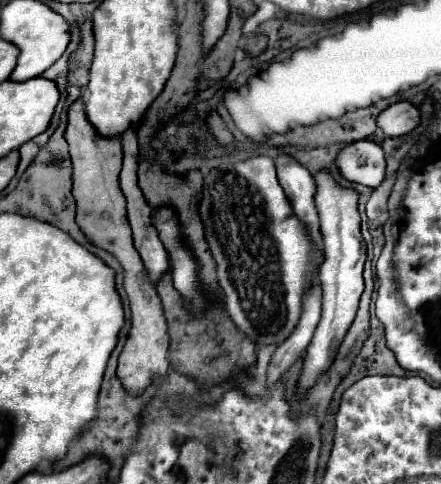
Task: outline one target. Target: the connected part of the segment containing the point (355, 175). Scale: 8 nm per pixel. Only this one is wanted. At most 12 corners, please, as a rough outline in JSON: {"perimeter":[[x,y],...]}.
{"perimeter":[[372,140],[340,150],[346,180],[370,188],[386,176],[384,152]]}

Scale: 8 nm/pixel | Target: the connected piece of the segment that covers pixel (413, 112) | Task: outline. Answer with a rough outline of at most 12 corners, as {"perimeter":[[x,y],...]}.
{"perimeter":[[406,100],[378,116],[384,136],[404,136],[420,124],[420,110]]}

